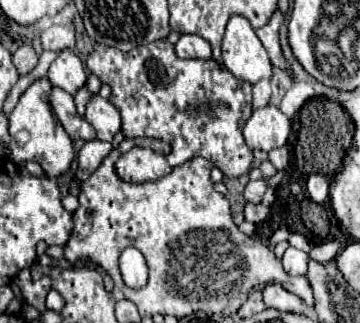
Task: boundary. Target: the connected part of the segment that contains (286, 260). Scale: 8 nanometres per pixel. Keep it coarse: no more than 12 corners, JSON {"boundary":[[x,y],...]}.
{"boundary":[[289,246],[281,262],[289,276],[307,272],[309,256]]}

